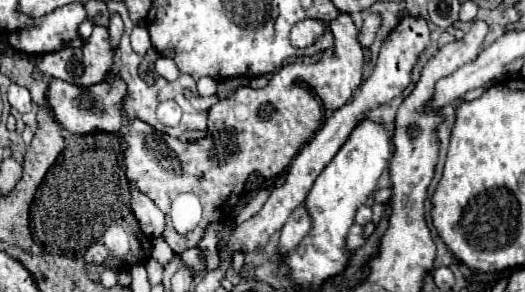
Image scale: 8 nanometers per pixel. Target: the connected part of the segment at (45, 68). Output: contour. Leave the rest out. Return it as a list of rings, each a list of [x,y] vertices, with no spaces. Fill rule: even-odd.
[[[94,26],[94,32],[88,38],[86,46],[82,46],[82,48],[64,48],[64,50],[40,56],[38,58],[38,68],[40,68],[40,72],[44,72],[44,74],[48,74],[52,78],[60,78],[60,80],[70,82],[70,84],[94,86],[94,84],[100,84],[108,76],[108,72],[112,72],[112,68],[114,68],[114,54],[116,52],[114,52],[114,48],[110,44],[108,28]]]

